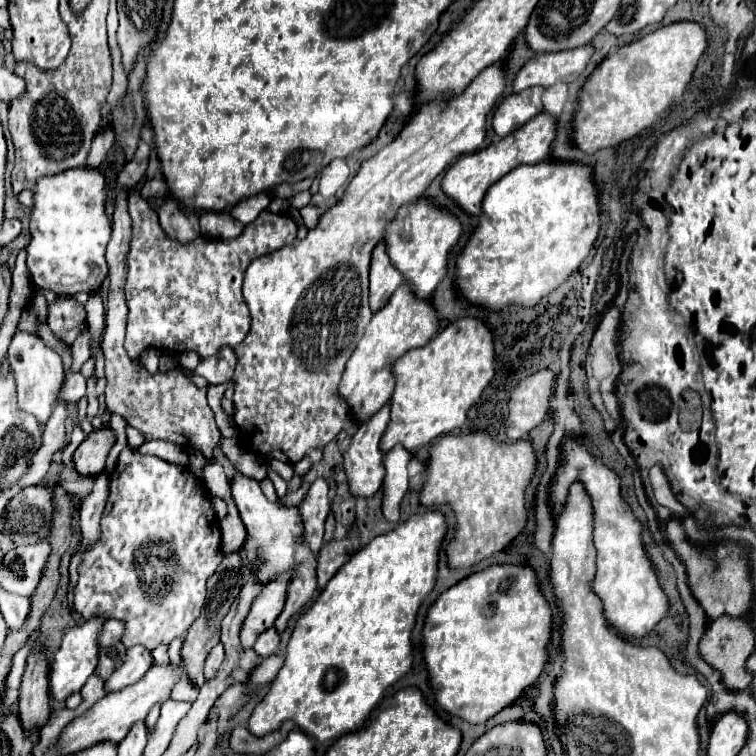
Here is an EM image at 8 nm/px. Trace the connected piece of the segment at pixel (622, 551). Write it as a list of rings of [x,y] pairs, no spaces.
[[[575,434],[565,436],[563,450],[563,468],[551,480],[553,514],[559,516],[563,512],[569,496],[569,486],[581,482],[587,496],[591,498],[595,522],[593,542],[597,546],[597,574],[593,580],[593,592],[601,598],[605,618],[611,626],[615,626],[623,634],[645,636],[667,614],[669,600],[657,584],[657,574],[641,544],[641,524],[639,520],[635,520],[631,508],[621,498],[617,474],[601,464],[597,458],[593,458]]]

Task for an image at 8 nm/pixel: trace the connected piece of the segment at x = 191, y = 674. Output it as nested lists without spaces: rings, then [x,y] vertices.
[[[239,552],[235,554],[227,554],[223,558],[223,562],[219,564],[219,568],[215,570],[215,574],[209,578],[209,584],[207,584],[207,592],[209,596],[205,598],[205,606],[199,614],[199,618],[193,622],[193,626],[189,628],[185,640],[183,640],[183,648],[181,648],[181,658],[183,658],[183,674],[191,680],[191,684],[195,688],[199,688],[203,682],[205,682],[205,676],[203,676],[203,662],[205,662],[205,654],[215,646],[219,644],[219,634],[221,634],[221,620],[225,618],[225,614],[229,612],[233,600],[237,598],[239,594],[239,582],[243,578],[243,564],[241,564],[241,556]]]

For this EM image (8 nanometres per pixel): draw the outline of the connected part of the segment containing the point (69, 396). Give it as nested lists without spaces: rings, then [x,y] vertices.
[[[71,372],[65,376],[63,386],[61,386],[61,396],[57,400],[65,404],[75,404],[85,396],[85,388],[87,388],[87,380],[83,378],[83,374]]]

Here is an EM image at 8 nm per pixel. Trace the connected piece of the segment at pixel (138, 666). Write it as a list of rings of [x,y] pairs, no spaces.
[[[143,646],[127,648],[127,656],[123,664],[105,680],[105,692],[117,692],[129,684],[139,682],[151,666],[153,666],[153,660],[147,648]]]

